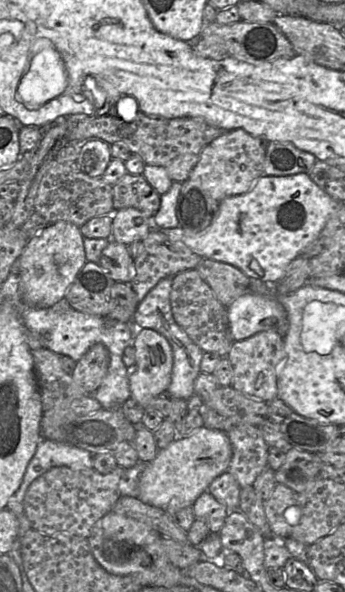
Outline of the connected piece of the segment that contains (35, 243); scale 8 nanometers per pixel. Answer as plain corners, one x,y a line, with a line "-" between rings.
65,221
48,224
27,241
18,258
23,300
32,306
48,308
65,299
69,287
86,262
84,236
80,227

